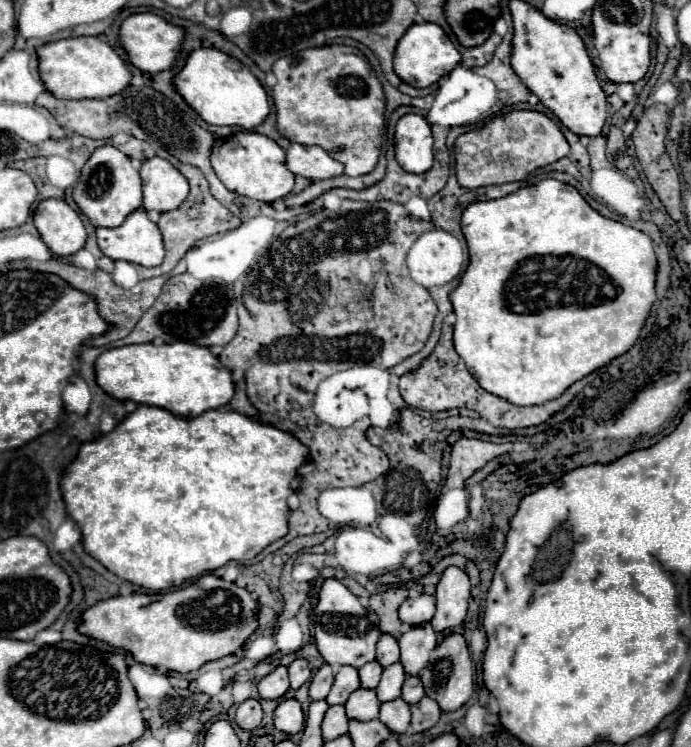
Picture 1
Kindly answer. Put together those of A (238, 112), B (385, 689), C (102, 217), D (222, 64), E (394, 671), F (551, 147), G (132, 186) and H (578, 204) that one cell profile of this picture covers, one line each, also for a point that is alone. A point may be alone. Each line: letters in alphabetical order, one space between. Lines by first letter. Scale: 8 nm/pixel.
A D
B E
C G
F
H

